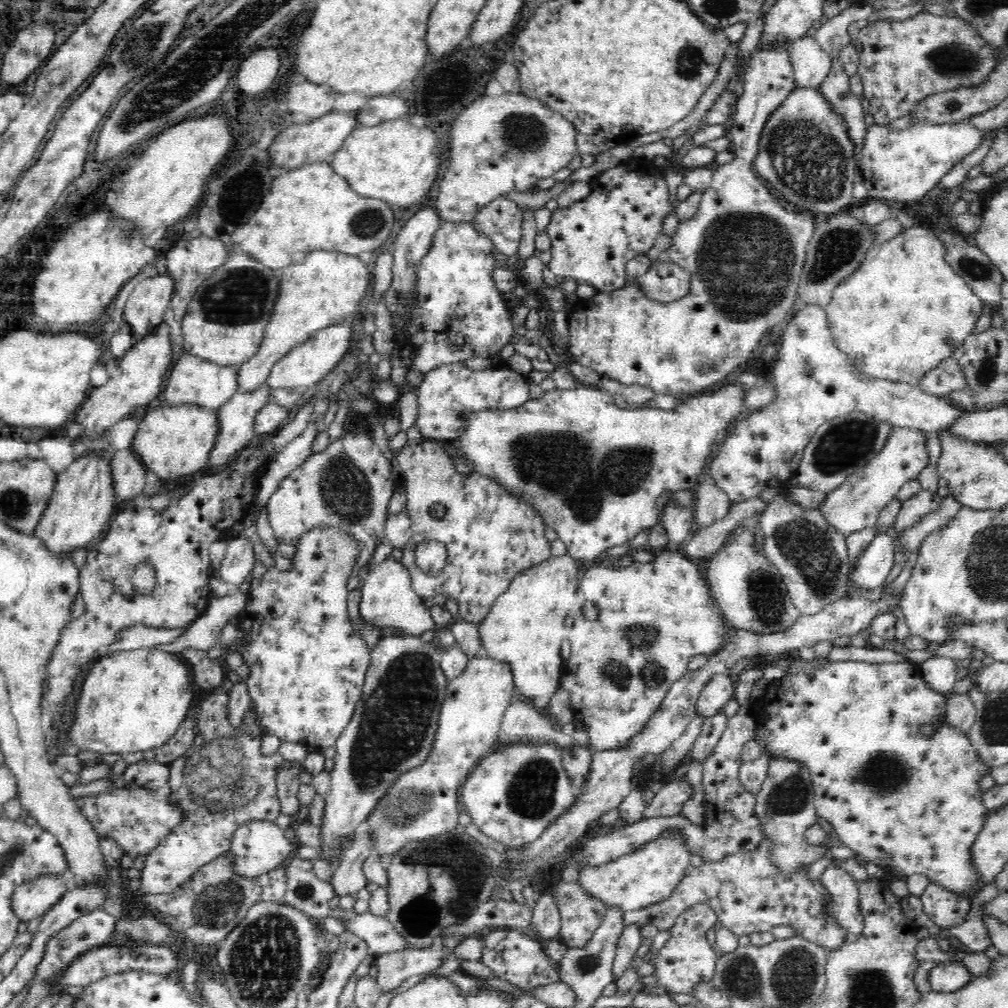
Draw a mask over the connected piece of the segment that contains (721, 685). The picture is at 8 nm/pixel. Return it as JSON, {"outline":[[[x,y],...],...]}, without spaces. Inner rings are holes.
{"outline":[[[731,672],[715,674],[705,685],[696,702],[696,715],[704,720],[724,713],[730,700],[735,697]]]}

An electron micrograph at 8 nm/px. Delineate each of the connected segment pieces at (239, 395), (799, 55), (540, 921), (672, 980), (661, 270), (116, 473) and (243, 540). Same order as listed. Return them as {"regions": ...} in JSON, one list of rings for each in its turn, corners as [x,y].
{"regions":[[[[264,382],[256,391],[236,391],[236,394],[227,400],[219,409],[217,409],[219,418],[219,435],[215,442],[214,450],[210,454],[208,467],[222,466],[232,460],[234,454],[240,454],[243,449],[256,441],[260,436],[256,434],[254,421],[257,412],[262,410],[263,406],[272,402],[271,394],[274,388],[270,388],[267,382]]],[[[804,36],[789,46],[795,86],[819,86],[830,73],[831,56],[818,44],[814,36]]],[[[545,891],[536,901],[533,908],[532,926],[538,928],[541,936],[547,941],[558,937],[562,924],[562,913],[559,912],[555,895],[551,891]]],[[[703,903],[688,908],[678,916],[676,924],[671,927],[672,937],[660,949],[656,959],[656,978],[667,992],[688,994],[697,984],[711,980],[715,973],[717,951],[712,949],[707,934],[710,928],[715,926],[716,921],[717,915],[714,910]]],[[[654,261],[651,269],[639,276],[637,282],[650,299],[664,303],[681,300],[690,292],[688,272],[680,265],[668,261]]],[[[130,448],[116,450],[111,461],[111,476],[115,484],[115,500],[126,502],[148,488],[148,472]]],[[[240,535],[228,540],[219,573],[233,587],[252,578],[259,566],[251,539]]]]}

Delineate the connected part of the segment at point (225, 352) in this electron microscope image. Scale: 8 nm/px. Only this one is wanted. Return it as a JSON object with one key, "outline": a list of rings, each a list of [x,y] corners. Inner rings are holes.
{"outline":[[[232,252],[229,259],[203,281],[187,305],[186,318],[182,322],[186,353],[222,367],[239,368],[248,362],[259,351],[263,337],[266,336],[266,326],[270,324],[279,296],[279,280],[279,272],[264,266],[259,260],[244,252]]]}

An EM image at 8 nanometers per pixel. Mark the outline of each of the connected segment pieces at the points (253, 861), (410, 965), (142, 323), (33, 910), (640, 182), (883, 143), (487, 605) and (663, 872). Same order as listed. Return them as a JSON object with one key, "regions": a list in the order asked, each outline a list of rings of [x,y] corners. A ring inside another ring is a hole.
{"regions":[[[[255,820],[238,827],[232,838],[231,849],[235,856],[232,874],[256,879],[265,872],[272,871],[278,864],[287,861],[294,852],[295,843],[286,839],[284,831],[272,821]]],[[[438,942],[423,949],[410,948],[379,955],[374,964],[378,965],[376,978],[382,994],[392,992],[407,978],[436,970],[445,957]]],[[[158,274],[136,284],[124,306],[122,319],[128,321],[140,340],[169,318],[168,308],[176,290],[174,279]]],[[[42,874],[25,881],[11,894],[11,908],[18,916],[19,923],[42,918],[54,907],[70,887],[69,881],[61,874]]],[[[646,162],[644,166],[636,166],[636,168],[634,168],[634,166],[630,168],[630,164],[628,164],[628,166],[617,166],[608,169],[607,171],[602,171],[600,175],[588,182],[591,186],[591,193],[584,198],[584,200],[574,202],[574,204],[571,204],[568,208],[565,208],[565,210],[560,210],[560,208],[558,208],[552,213],[552,220],[548,226],[546,235],[548,236],[548,241],[551,243],[552,254],[549,269],[552,270],[556,276],[559,276],[562,280],[564,278],[574,278],[578,284],[589,284],[594,287],[596,291],[600,291],[600,293],[616,291],[624,287],[624,284],[626,284],[626,263],[638,255],[646,255],[646,253],[655,246],[655,240],[662,234],[665,218],[674,213],[676,216],[675,211],[680,203],[680,200],[678,200],[677,197],[675,202],[670,200],[670,191],[666,185],[664,175],[660,176],[656,170],[650,172],[650,163],[651,162]]],[[[966,121],[946,124],[916,123],[904,130],[892,128],[890,123],[868,124],[858,160],[868,199],[876,199],[892,206],[920,200],[947,172],[962,162],[965,156],[976,151],[984,138],[984,131]]],[[[433,440],[408,445],[396,460],[404,472],[406,511],[411,518],[411,539],[405,544],[400,559],[403,566],[407,568],[407,572],[410,573],[411,587],[416,594],[423,598],[430,598],[436,594],[448,594],[450,598],[458,600],[460,614],[462,614],[460,619],[479,624],[490,612],[494,601],[503,592],[506,592],[514,579],[517,579],[523,571],[536,567],[551,557],[550,541],[544,537],[545,524],[542,517],[528,501],[515,497],[500,483],[492,482],[492,479],[481,475],[476,469],[473,477],[466,477],[458,473],[452,465],[452,454],[437,446]],[[434,504],[446,506],[446,514],[442,520],[432,517],[430,507]],[[425,541],[438,541],[446,545],[447,563],[444,572],[439,576],[425,574],[416,564],[415,546]]],[[[666,834],[616,860],[583,868],[578,874],[578,883],[591,898],[598,899],[607,908],[617,907],[623,912],[643,910],[670,896],[683,874],[692,867],[690,858],[693,855],[684,836]]]]}

